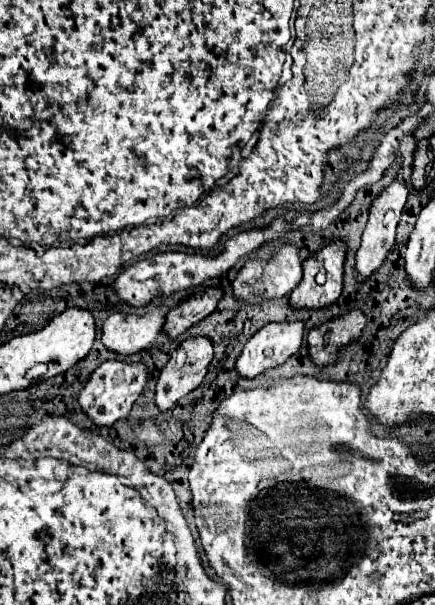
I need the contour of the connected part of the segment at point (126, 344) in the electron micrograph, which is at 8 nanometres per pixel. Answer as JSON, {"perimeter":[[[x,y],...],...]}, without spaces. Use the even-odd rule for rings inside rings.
{"perimeter":[[[156,305],[144,315],[112,313],[102,325],[102,343],[118,353],[136,353],[146,349],[164,329],[168,307]]]}

